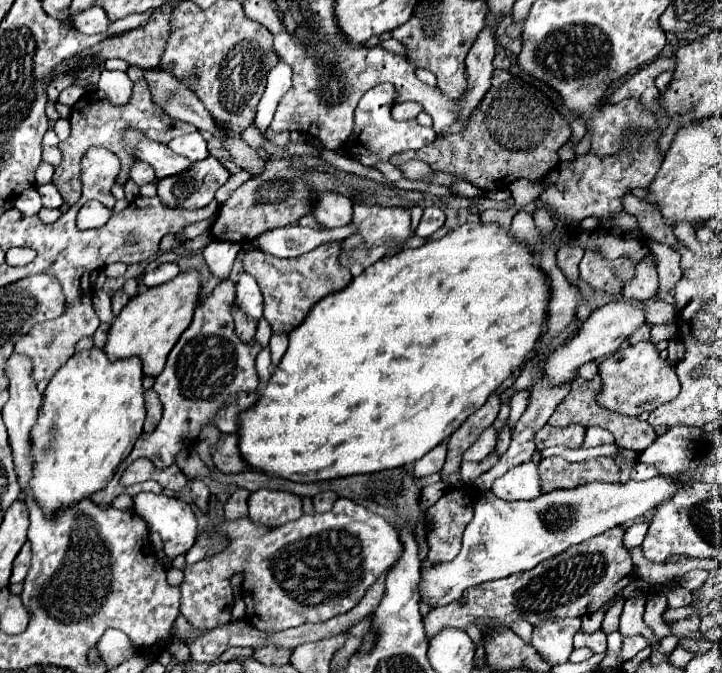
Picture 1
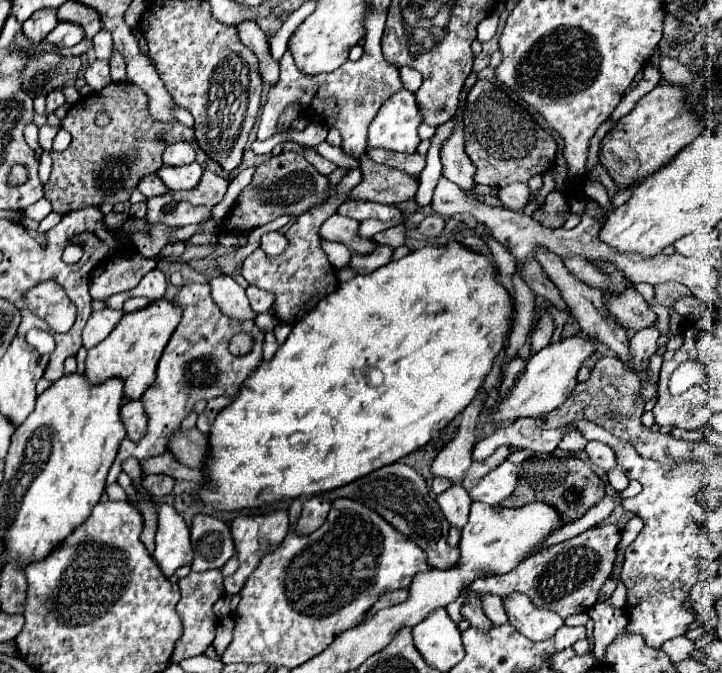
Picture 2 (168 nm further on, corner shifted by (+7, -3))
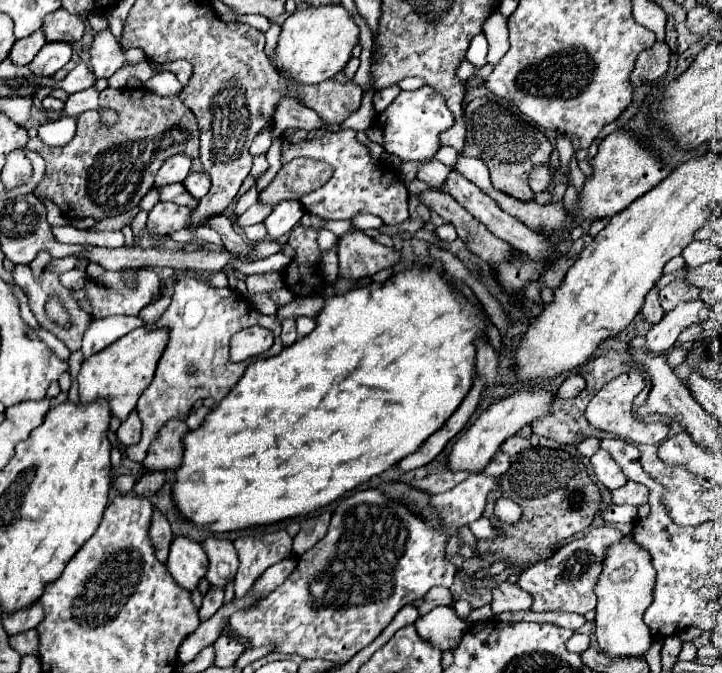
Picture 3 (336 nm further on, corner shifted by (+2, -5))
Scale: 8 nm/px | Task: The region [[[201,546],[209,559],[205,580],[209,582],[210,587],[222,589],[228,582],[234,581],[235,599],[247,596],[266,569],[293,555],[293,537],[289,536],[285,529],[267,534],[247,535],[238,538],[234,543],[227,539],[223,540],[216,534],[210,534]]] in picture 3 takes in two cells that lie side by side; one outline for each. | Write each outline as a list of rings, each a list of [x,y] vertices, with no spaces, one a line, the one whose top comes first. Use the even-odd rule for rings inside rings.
[[[285,529],[247,535],[235,540],[239,567],[234,581],[235,599],[247,596],[266,569],[293,555],[293,537]]]
[[[210,534],[202,544],[202,549],[208,555],[209,565],[205,580],[210,587],[224,589],[228,582],[232,582],[237,574],[239,559],[236,547],[230,540],[223,540]]]

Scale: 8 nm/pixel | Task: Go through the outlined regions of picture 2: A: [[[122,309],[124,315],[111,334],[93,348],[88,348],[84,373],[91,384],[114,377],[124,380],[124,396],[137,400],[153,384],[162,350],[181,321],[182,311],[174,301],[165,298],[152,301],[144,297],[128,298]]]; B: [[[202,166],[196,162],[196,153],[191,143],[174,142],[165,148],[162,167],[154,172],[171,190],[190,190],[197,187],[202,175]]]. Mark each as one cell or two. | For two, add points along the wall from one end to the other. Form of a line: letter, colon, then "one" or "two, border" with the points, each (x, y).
A: two, border (152, 301), (139, 309), (124, 313)
B: two, border (195, 161), (183, 165), (162, 164)

